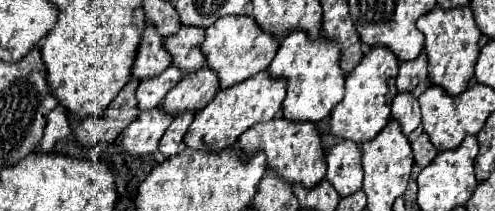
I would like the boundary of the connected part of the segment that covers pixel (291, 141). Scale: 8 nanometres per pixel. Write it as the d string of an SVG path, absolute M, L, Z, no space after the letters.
M272 118L270 122L258 122L240 136L240 150L248 156L256 150L264 150L268 158L268 168L280 172L282 178L290 182L300 182L312 188L326 176L326 160L322 148L322 136L314 122L294 122L284 118Z

